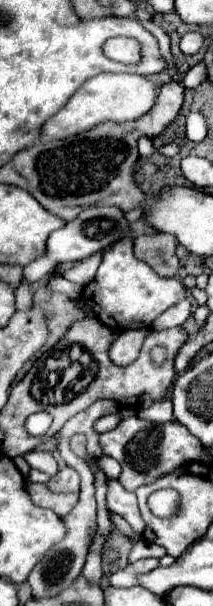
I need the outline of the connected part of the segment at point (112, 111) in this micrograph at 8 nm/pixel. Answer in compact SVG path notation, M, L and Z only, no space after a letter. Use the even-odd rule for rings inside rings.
M103 72L95 78L89 78L73 96L71 100L55 114L51 116L43 126L43 136L49 138L69 138L79 132L91 130L103 122L129 122L137 120L145 112L149 112L155 104L155 94L159 92L159 82L153 82L145 76L137 74L115 74L115 72Z

